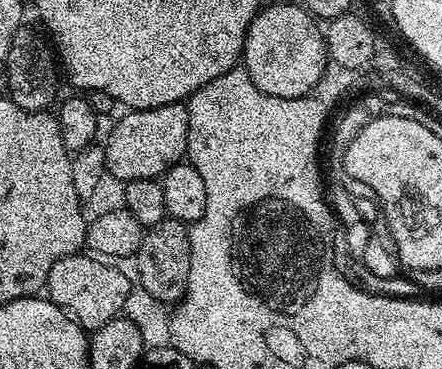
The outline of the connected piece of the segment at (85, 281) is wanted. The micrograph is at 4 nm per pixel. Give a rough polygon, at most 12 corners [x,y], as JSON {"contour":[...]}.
{"contour":[[85,251],[51,267],[48,300],[92,331],[122,316],[129,277]]}

